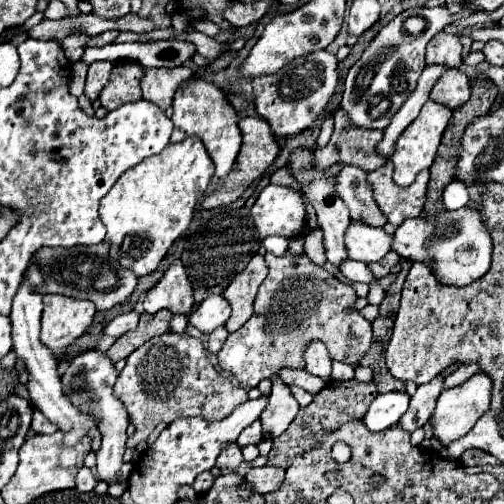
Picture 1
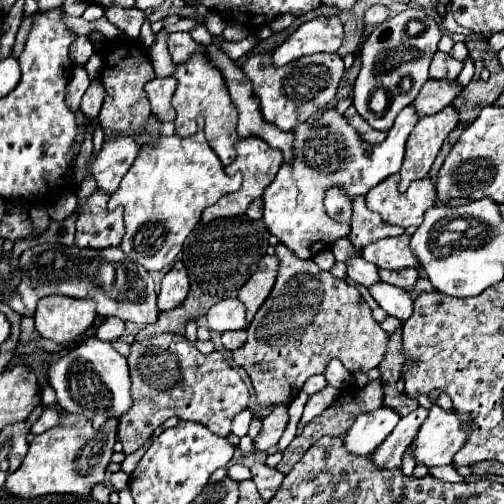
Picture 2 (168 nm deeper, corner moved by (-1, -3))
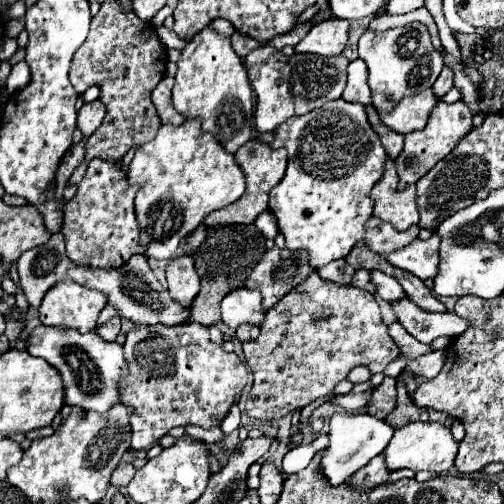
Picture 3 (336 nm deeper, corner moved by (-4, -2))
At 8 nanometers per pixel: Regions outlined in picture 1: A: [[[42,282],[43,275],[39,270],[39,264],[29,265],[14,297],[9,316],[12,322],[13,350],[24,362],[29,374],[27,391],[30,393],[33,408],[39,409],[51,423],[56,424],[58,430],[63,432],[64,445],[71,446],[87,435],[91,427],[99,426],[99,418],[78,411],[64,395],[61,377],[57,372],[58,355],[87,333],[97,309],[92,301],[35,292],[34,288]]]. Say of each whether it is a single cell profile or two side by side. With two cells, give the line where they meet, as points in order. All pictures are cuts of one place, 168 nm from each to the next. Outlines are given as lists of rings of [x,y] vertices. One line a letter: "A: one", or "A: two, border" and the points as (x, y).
A: two, border (43, 294), (38, 337), (57, 355)

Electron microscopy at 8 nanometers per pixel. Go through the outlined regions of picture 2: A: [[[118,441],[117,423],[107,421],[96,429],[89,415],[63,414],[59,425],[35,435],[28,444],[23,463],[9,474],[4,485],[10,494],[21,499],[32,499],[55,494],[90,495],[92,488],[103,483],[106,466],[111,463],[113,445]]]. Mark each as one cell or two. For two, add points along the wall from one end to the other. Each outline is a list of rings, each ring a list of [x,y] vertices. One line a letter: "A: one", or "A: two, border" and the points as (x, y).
A: one

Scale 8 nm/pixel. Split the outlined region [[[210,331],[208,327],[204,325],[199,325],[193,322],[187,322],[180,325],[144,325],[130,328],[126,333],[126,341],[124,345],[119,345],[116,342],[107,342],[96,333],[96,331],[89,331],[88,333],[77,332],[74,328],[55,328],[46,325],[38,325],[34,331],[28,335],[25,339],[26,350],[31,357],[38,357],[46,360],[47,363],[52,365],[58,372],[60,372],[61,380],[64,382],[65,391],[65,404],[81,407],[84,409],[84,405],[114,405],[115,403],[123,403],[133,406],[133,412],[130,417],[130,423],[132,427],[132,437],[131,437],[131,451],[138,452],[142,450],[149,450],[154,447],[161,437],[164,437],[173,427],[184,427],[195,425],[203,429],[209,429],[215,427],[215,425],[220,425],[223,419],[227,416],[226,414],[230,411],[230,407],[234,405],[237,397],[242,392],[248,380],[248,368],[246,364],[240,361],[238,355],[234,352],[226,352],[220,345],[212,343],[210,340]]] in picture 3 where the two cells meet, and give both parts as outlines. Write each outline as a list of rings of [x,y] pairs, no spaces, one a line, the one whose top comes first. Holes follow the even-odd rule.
[[[193,322],[180,325],[144,325],[130,328],[123,345],[128,373],[119,381],[121,403],[132,405],[131,451],[154,447],[173,427],[195,425],[209,429],[220,425],[248,380],[248,368],[234,352],[226,352],[210,340],[208,327]]]
[[[43,324],[28,335],[25,343],[25,351],[31,357],[46,360],[60,372],[65,404],[84,409],[84,405],[114,405],[121,402],[119,381],[128,373],[123,345],[104,341],[96,331],[82,334],[74,328],[55,328]]]

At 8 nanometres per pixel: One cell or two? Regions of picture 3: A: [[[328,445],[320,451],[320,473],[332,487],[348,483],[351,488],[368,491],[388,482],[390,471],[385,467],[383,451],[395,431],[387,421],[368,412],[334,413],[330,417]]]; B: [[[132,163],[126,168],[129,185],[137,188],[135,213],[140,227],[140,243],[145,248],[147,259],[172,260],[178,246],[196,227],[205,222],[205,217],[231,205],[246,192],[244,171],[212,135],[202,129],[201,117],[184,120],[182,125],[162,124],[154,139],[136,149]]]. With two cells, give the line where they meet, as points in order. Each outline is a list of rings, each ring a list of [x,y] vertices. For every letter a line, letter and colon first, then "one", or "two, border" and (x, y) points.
A: two, border (382, 454), (374, 456), (358, 469), (347, 482)
B: one

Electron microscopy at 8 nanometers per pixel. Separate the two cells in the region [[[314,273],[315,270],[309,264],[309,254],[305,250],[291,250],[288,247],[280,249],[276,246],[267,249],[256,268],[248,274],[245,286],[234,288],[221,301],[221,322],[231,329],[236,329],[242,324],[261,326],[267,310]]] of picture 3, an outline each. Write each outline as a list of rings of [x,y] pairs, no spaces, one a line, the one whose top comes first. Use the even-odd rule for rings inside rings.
[[[288,247],[267,249],[262,259],[251,270],[245,287],[257,290],[263,296],[266,310],[301,285],[315,270],[309,264],[305,250],[291,250]]]
[[[245,286],[234,288],[221,301],[221,322],[231,329],[236,329],[242,324],[261,326],[266,313],[261,293]]]

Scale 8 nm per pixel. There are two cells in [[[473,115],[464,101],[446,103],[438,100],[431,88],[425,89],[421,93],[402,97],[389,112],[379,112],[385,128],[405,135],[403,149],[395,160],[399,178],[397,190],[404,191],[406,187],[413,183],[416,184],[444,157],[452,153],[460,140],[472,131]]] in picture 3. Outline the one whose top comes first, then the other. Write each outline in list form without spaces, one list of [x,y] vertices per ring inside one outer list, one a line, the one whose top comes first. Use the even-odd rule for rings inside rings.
[[[425,89],[421,93],[402,97],[391,111],[379,112],[379,117],[385,128],[395,133],[407,135],[413,131],[420,131],[426,127],[432,109],[439,103],[432,89]]]
[[[439,100],[432,109],[431,117],[424,129],[413,131],[405,135],[405,142],[400,155],[395,160],[395,166],[399,182],[397,190],[404,191],[406,187],[417,183],[421,177],[427,175],[435,165],[437,165],[444,157],[454,151],[459,145],[460,140],[466,137],[473,128],[473,113],[464,101],[456,101],[454,103],[446,103]]]

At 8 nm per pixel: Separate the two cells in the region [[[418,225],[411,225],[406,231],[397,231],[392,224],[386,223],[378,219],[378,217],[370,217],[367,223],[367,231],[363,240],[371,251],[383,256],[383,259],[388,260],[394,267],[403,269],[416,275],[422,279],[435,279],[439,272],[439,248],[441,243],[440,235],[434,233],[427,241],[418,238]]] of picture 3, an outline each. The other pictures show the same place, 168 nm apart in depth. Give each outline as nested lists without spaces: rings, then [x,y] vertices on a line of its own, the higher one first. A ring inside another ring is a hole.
[[[370,217],[367,223],[367,231],[363,240],[371,251],[381,256],[400,251],[407,245],[418,238],[418,225],[411,225],[406,231],[397,231],[392,224],[386,223],[378,219],[378,217]]]
[[[434,233],[427,241],[413,239],[406,248],[383,255],[394,267],[403,269],[422,279],[435,279],[439,272],[440,235]]]

